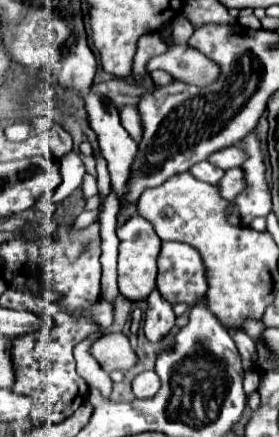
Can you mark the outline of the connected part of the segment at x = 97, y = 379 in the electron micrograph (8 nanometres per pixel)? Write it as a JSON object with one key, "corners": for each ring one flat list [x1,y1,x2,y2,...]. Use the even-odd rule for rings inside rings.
{"corners":[[89,336,85,338,77,348,75,348,75,360,77,360,77,374,91,386,91,388,97,388,103,396,109,396,111,394,111,378,107,372,103,372,99,368,99,364,95,362,95,358,89,354,89,346,91,342,99,338,97,336]]}

